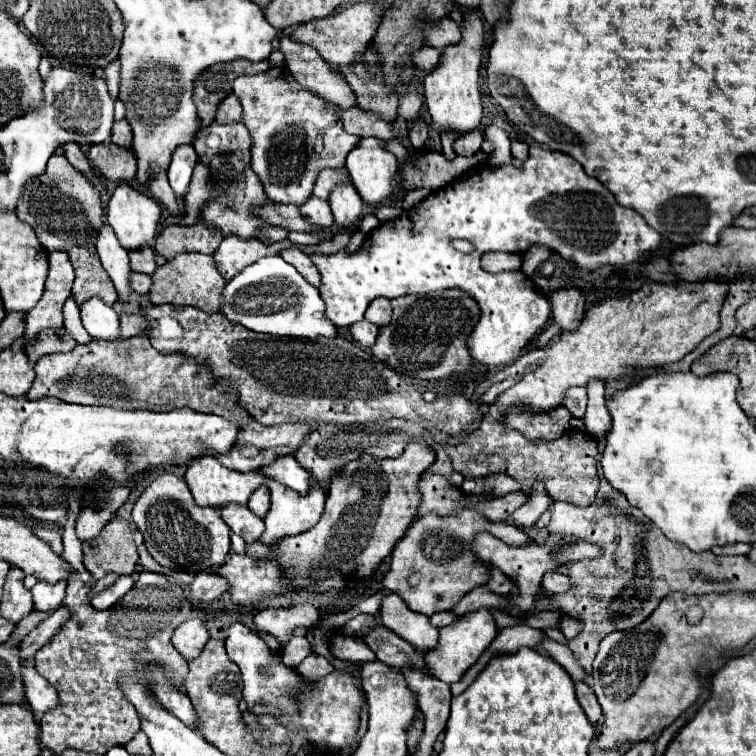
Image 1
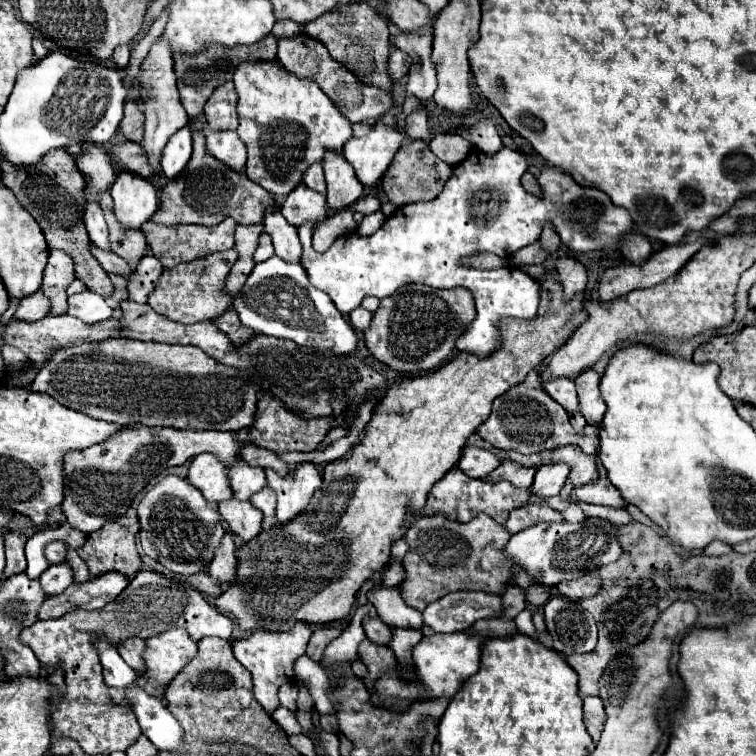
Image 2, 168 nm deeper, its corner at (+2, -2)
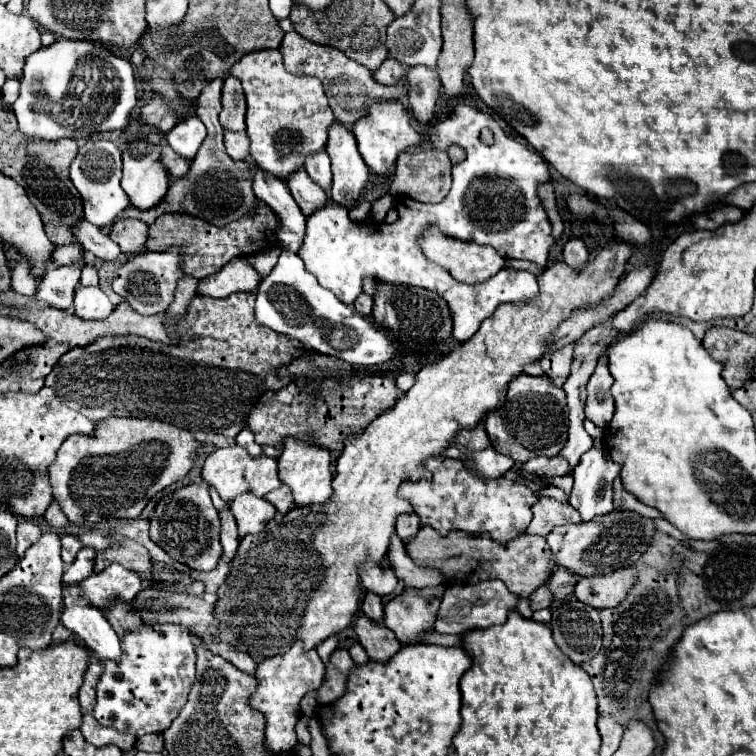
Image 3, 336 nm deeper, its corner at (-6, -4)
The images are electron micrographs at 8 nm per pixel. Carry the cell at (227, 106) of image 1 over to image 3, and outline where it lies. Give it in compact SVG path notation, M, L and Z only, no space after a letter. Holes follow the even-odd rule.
M233 76L225 78L221 102L223 102L223 110L219 114L221 126L227 130L239 130L239 132L245 130L247 106L245 106L245 94L243 94L241 82L237 78Z

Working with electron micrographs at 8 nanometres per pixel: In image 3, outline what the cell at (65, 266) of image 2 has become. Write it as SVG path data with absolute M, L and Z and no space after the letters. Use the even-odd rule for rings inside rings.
M67 244L55 248L55 264L65 266L65 264L75 264L83 262L83 248L81 244Z

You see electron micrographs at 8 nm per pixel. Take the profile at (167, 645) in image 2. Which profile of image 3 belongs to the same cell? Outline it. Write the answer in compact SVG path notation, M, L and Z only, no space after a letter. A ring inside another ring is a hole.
M141 624L137 630L125 632L121 638L121 656L117 662L101 660L103 672L97 682L97 702L93 716L101 726L111 726L121 734L141 738L145 734L161 734L177 718L187 702L189 690L195 682L195 648L187 630L177 624Z

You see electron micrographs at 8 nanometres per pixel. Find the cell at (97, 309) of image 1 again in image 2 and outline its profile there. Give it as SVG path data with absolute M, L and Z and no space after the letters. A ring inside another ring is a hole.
M85 290L69 298L69 314L83 320L85 324L97 324L111 318L113 310L105 304L103 296Z

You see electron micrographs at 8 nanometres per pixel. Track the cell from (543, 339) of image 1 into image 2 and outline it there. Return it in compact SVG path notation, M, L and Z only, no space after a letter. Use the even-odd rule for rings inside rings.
M551 276L541 282L539 314L533 320L503 320L503 344L501 350L489 358L477 358L471 354L457 354L449 364L435 374L407 378L391 386L377 406L371 422L365 428L363 440L353 446L343 458L329 462L323 470L323 486L313 494L311 506L301 518L285 526L275 526L259 534L257 540L247 542L239 552L237 582L225 588L215 600L217 608L239 620L239 628L245 630L291 630L293 622L325 624L341 620L349 614L355 594L371 580L375 572L385 570L389 564L391 544L405 536L407 514L413 522L415 512L425 506L427 494L437 480L441 480L459 460L467 438L489 418L491 404L497 396L505 394L511 386L523 382L523 378L536 370L551 352L561 346L581 324L577 318L583 312L585 298L573 298L569 306L561 302L561 284Z

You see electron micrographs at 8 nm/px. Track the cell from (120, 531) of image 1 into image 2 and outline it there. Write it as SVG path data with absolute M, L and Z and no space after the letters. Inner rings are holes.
M107 522L101 530L89 534L79 556L87 562L91 576L121 572L133 578L141 570L141 556L135 546L135 536L117 522Z

